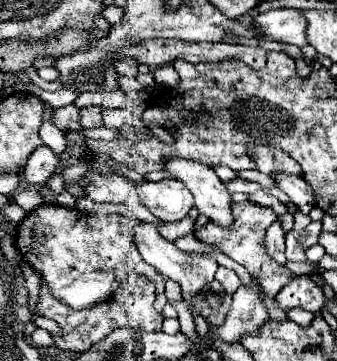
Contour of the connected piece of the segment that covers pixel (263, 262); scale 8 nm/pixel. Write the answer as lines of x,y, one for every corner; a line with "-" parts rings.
256,191
248,195
248,201
232,203
230,207
232,207
232,217
234,217
234,223
230,227
222,227
222,225
216,225
214,221
208,221
206,225
194,231
194,237
202,243
216,245
224,255
244,265
250,271
250,275
256,279
256,283
260,285
262,293
268,297
276,297
278,287
284,287
288,281
292,281
292,275
284,265
276,265
276,261
272,261
272,257
264,253
264,233
266,233
266,225
272,225
278,219
278,215
286,213
286,205
264,191

